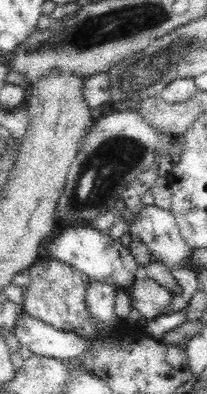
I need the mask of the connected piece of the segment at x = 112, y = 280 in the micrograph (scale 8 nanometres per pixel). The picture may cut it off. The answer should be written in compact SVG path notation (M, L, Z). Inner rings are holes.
M92 226L64 228L58 236L51 236L44 242L41 256L67 263L92 281L108 284L116 290L130 287L140 275L139 265L129 248L123 246L120 240L114 240L109 234L95 230Z

